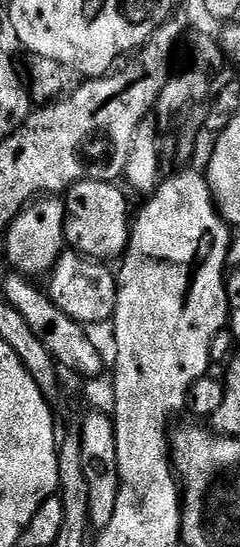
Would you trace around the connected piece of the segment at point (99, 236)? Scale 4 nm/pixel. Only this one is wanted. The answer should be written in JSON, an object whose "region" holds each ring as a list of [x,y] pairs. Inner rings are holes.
{"region":[[[85,179],[67,189],[64,193],[64,233],[69,250],[99,261],[111,261],[110,259],[114,258],[117,260],[126,254],[126,247],[130,244],[132,211],[130,215],[130,203],[118,186],[117,182],[105,183]]]}

